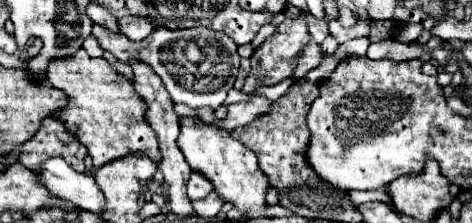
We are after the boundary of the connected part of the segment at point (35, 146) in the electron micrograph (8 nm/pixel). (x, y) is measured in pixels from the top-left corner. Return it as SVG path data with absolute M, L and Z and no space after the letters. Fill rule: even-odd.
M45 117L41 121L39 133L25 141L21 147L19 161L31 171L39 171L39 165L51 157L61 157L77 172L85 172L84 159L87 148L79 143L71 133L53 117Z

